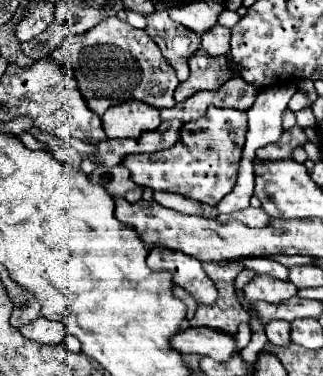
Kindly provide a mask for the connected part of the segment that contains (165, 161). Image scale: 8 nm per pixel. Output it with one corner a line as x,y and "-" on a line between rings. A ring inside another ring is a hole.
209,107
207,113
193,123
185,123
181,129
181,141
173,149
165,149
153,155
127,155
121,165
131,173
131,179
139,187
151,187
155,191
181,193
187,199
217,205
235,185
239,161
245,145
247,113
237,109

